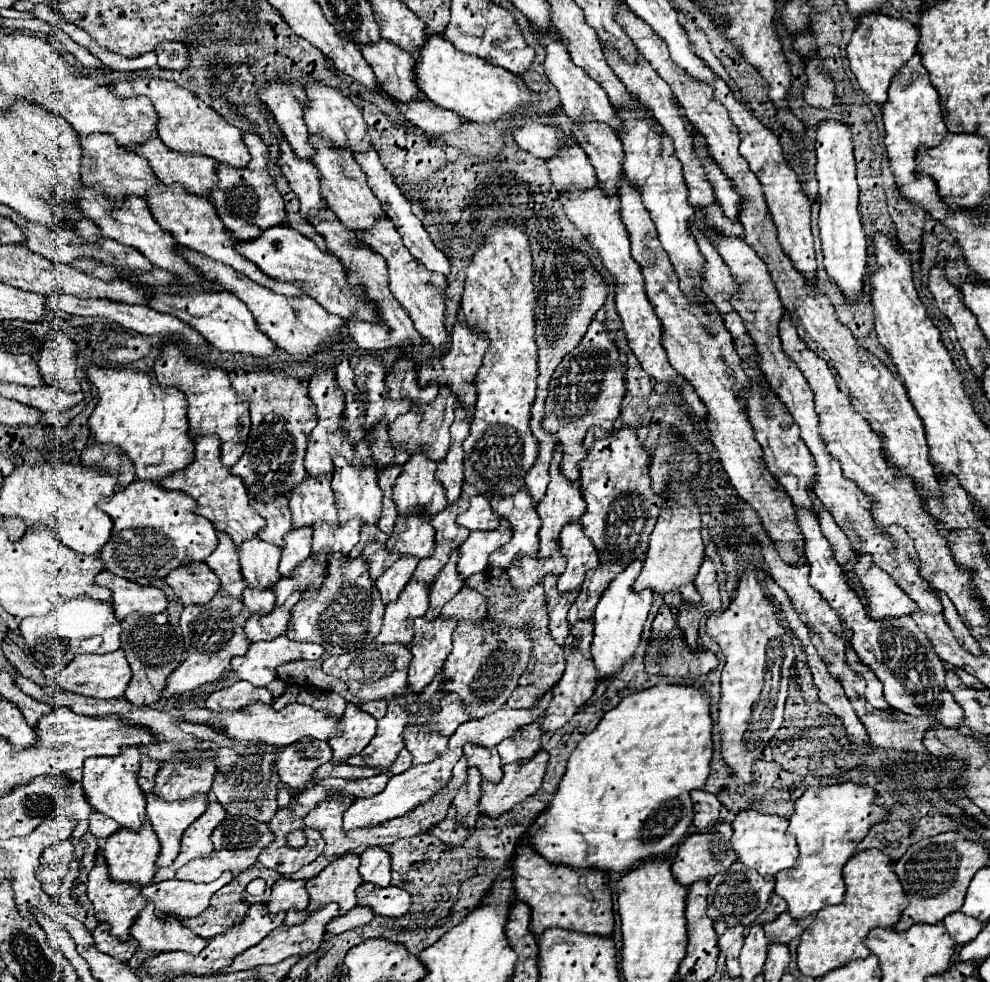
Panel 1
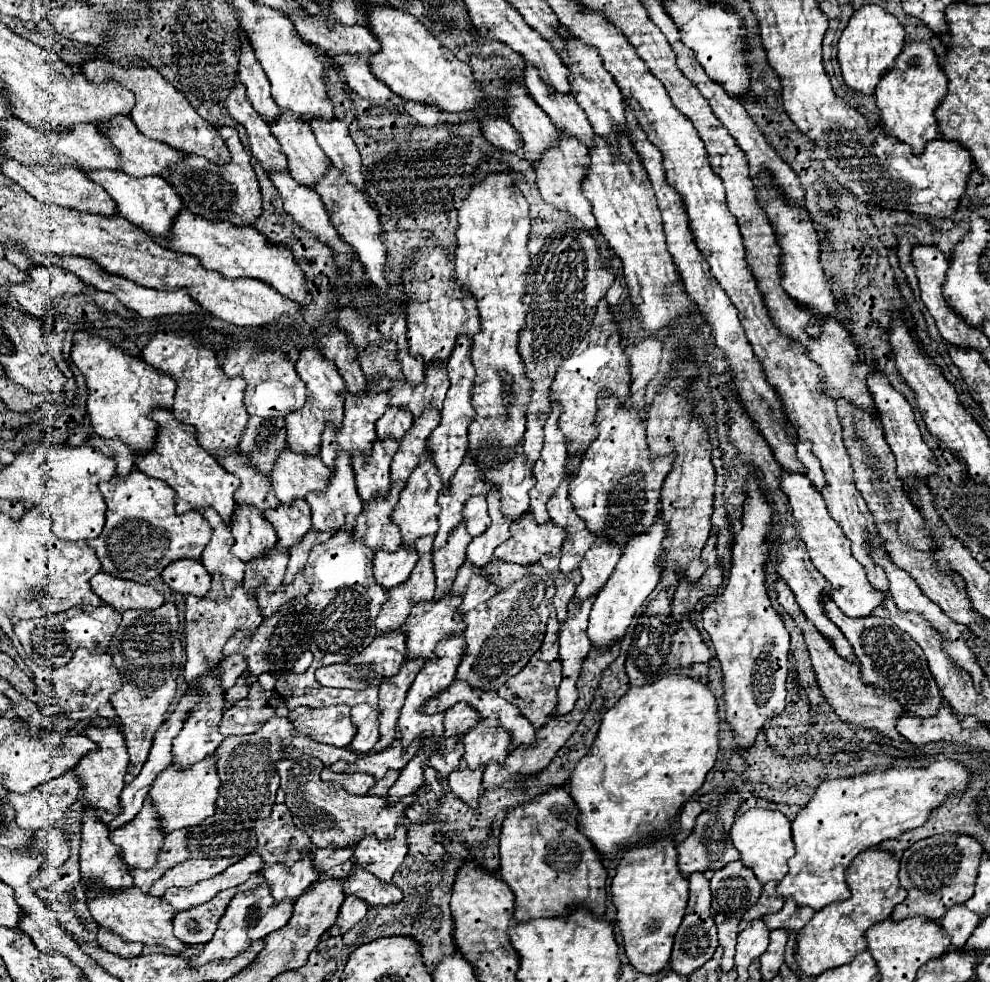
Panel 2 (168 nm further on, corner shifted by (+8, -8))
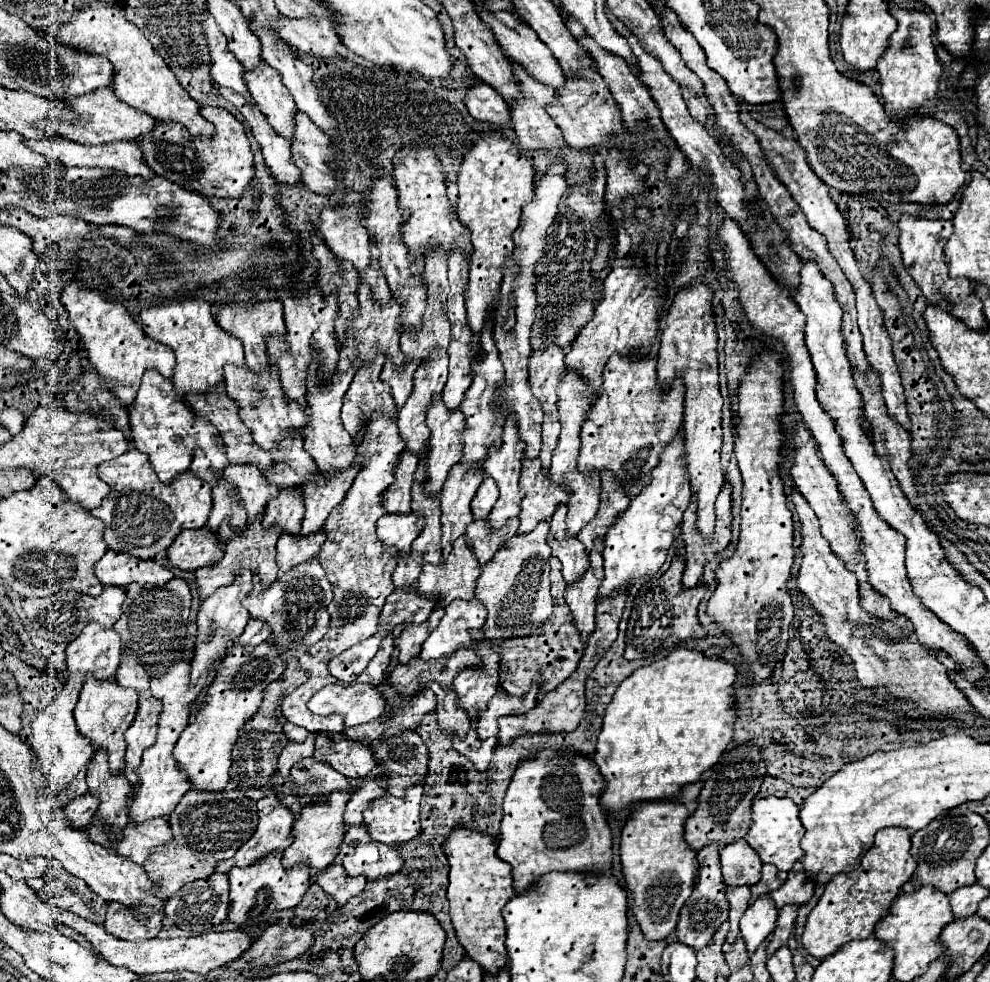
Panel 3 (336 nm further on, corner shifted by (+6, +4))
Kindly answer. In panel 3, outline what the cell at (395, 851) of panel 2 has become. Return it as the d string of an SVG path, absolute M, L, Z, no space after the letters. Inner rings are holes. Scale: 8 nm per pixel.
M411 785L405 797L383 795L365 809L365 829L373 841L403 845L419 835L419 801L423 785Z

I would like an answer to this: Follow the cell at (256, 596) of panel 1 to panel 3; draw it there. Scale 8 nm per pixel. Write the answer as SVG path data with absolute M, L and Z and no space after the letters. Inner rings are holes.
M279 493L271 505L267 505L267 513L263 517L263 529L277 527L281 533L291 533L293 537L301 529L303 517L303 501L299 497L287 497L287 493Z

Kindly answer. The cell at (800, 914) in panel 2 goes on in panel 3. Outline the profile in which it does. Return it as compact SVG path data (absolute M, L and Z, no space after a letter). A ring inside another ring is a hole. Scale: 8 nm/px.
M795 863L793 869L789 871L789 877L783 887L771 893L771 899L775 901L777 909L783 905L803 905L813 897L813 881L809 881L807 873L803 873L803 865Z

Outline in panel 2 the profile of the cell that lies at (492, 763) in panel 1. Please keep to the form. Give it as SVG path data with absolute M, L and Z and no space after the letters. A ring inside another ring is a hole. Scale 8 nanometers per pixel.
M491 717L481 721L477 727L473 727L465 737L465 761L469 769L477 769L487 765L491 759L505 761L505 755L509 753L509 733L501 729L499 719Z

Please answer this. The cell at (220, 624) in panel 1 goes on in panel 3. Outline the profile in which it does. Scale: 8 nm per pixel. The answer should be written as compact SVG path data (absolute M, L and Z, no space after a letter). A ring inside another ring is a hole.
M225 519L221 523L218 533L220 536L231 535L231 537L225 537L225 543L223 543L225 555L223 555L223 559L217 565L213 565L211 569L197 569L195 571L195 583L197 583L197 593L199 593L199 601L201 603L209 595L213 595L219 587L225 587L225 585L231 585L233 581L237 581L241 569L253 571L253 575L259 579L259 583L265 589L277 579L277 569L275 569L275 543L277 543L279 533L275 533L275 529L271 529L271 533L263 533L261 521L255 521L255 525L247 525L247 533L235 533L231 531L229 519Z

